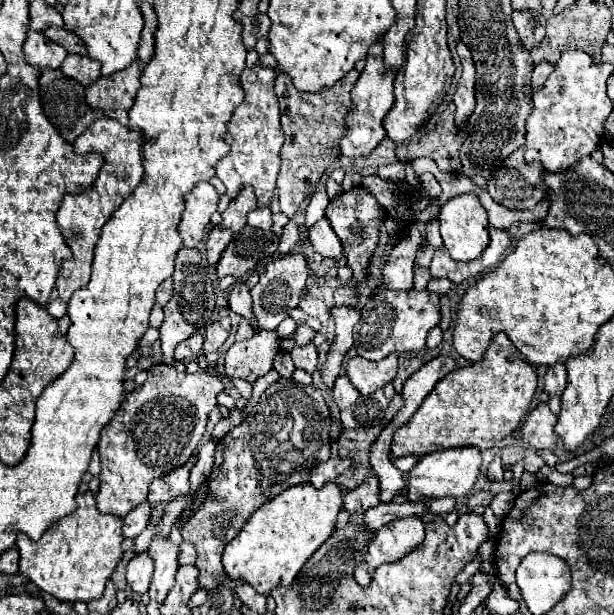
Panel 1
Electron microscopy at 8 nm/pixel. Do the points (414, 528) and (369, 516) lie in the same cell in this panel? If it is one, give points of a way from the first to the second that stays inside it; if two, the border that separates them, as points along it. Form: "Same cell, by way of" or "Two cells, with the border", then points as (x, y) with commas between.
Two cells, with the border (373, 533), (379, 531), (383, 526), (388, 526), (388, 523), (393, 523), (396, 519), (403, 519), (406, 517), (413, 516), (426, 519)

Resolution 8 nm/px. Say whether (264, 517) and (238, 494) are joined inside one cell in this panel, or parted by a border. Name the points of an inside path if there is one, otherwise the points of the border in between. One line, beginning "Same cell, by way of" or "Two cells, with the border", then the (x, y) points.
Two cells, with the border (229, 578), (222, 565), (222, 555), (226, 545), (236, 538), (236, 535), (240, 533), (248, 519), (260, 507), (263, 507), (289, 488), (309, 482)

